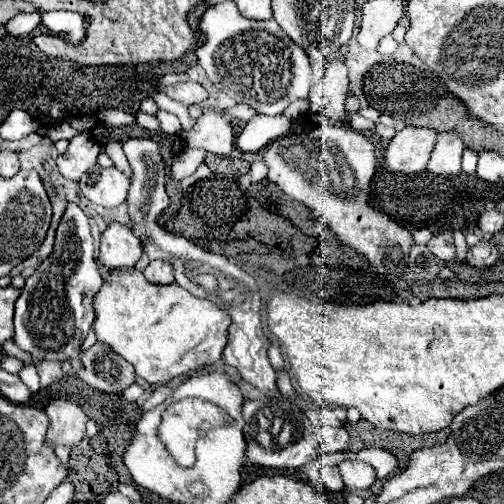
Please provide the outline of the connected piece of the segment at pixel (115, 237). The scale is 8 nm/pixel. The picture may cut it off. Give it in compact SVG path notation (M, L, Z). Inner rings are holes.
M112 223L102 233L98 261L102 263L104 273L134 267L136 261L140 259L140 255L142 255L140 239L134 237L130 227L124 227L120 223Z

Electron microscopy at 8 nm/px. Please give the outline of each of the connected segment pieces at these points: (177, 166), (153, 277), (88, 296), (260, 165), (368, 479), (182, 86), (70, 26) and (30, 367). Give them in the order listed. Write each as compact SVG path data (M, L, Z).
M188 147L186 151L182 151L176 159L174 159L174 163L172 163L172 177L176 179L176 181L180 181L182 177L188 177L188 175L192 175L202 163L204 163L204 157L206 157L208 153L204 151L204 149L192 149L192 147Z
M150 261L150 265L144 271L144 277L154 285L168 285L174 283L174 271L168 261Z
M68 203L62 223L56 231L54 251L48 259L42 261L36 273L26 279L26 285L16 301L16 345L28 351L34 359L66 361L80 355L82 341L86 339L96 319L92 301L102 283L104 281L94 259L88 217L76 203Z
M255 161L251 164L251 168L248 172L251 181L260 182L267 176L267 165L263 161Z
M340 461L338 463L340 475L344 479L344 485L352 491L370 489L376 481L376 471L370 463L364 461Z
M186 81L186 83L178 83L178 85L170 85L164 89L164 93L184 105L194 105L194 103L202 103L208 99L206 89L196 83L196 81Z
M48 11L42 15L42 23L58 37L66 39L68 43L80 43L86 35L84 17L78 13L68 11Z
M28 363L28 365L24 365L22 367L22 371L18 373L20 375L20 379L24 381L24 385L30 389L30 391L38 391L38 373L36 373L36 367L34 367L34 363Z

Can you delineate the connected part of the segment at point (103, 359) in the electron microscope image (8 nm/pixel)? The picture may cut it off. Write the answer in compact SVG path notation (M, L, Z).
M96 343L82 353L82 369L78 377L90 387L104 393L122 393L128 385L134 383L134 367L128 365L112 347Z

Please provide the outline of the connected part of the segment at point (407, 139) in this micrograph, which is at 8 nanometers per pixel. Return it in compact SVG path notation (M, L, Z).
M404 127L392 137L386 149L388 167L398 173L422 173L436 145L436 137L438 133L434 129Z

